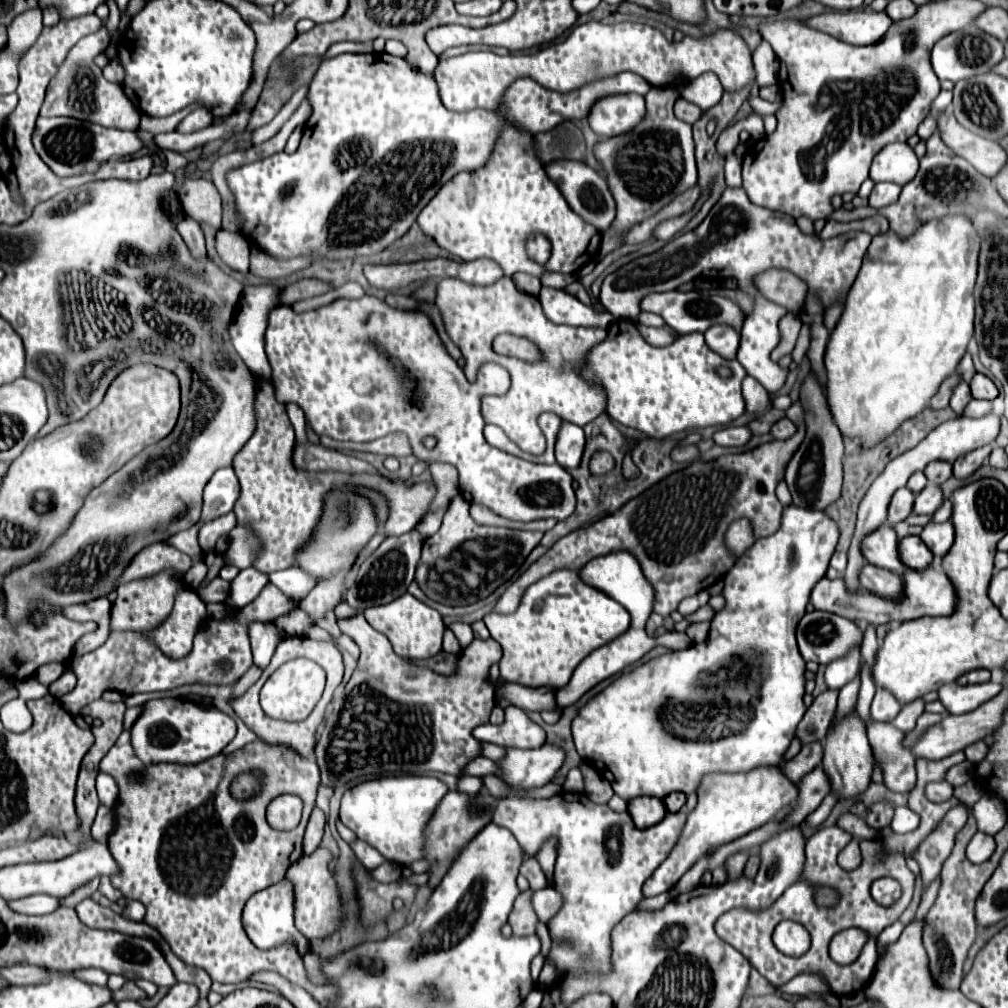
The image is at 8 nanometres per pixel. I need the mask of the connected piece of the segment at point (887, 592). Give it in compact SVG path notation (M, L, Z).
M872 564L864 566L864 570L860 574L860 584L868 592L878 594L884 600L900 602L904 598L904 580L898 574L894 574L894 572L876 568Z

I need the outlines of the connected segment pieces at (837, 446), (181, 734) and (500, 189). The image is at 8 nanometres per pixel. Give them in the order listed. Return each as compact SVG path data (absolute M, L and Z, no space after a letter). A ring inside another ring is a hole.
M810 374L800 392L800 400L806 410L806 438L786 466L786 484L790 488L792 502L796 506L816 508L816 510L824 510L830 502L834 502L840 496L842 456L844 456L842 434L840 434L838 426L832 424L828 406L826 406L826 398L822 398L822 396L824 394L822 394L818 382Z
M150 700L144 706L144 712L132 726L132 746L136 754L146 762L182 762L194 764L206 758L220 754L226 744L234 738L236 724L234 720L220 712L214 706L202 706L190 700Z
M514 124L504 126L500 130L490 160L474 172L460 172L450 182L446 182L428 202L428 206L418 214L416 222L426 236L436 240L440 248L448 250L450 254L456 254L462 260L490 258L502 266L506 276L514 276L516 272L526 272L536 278L542 278L546 272L576 274L576 270L580 270L586 262L594 260L602 238L602 234L598 234L594 226L586 224L578 214L570 210L558 186L546 176L544 164L540 162L534 148L534 136L526 130L516 128ZM532 232L540 232L552 242L552 256L546 264L532 262L524 252L526 236Z

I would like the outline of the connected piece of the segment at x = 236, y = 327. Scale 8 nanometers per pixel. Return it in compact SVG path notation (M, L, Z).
M266 284L264 286L246 286L240 296L236 314L228 326L230 342L236 348L238 356L242 358L242 362L248 366L248 370L252 374L256 374L264 380L268 380L268 376L270 376L270 364L264 354L264 332L268 326L268 312L272 308L276 308L276 300L278 300L278 290L272 286L266 286Z

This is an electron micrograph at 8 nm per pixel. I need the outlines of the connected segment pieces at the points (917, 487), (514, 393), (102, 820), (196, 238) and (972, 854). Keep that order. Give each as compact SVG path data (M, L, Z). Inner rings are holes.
M914 472L914 474L908 478L908 484L906 484L906 486L908 486L914 494L918 494L918 492L926 486L926 482L928 482L928 480L926 480L924 472Z
M506 276L492 286L470 286L456 278L444 278L438 282L436 288L436 306L450 340L460 348L466 360L464 374L470 382L476 380L478 368L486 362L496 362L510 372L510 390L498 398L484 398L482 416L486 424L500 426L508 434L508 438L516 442L524 452L542 454L546 450L546 438L538 426L538 416L542 412L554 412L566 422L584 426L606 410L604 388L598 384L590 384L580 376L588 352L592 350L592 346L603 341L603 329L552 324L544 316L538 298L520 292L512 278ZM502 332L524 336L538 344L544 360L538 364L528 364L518 358L492 352L492 340Z
M100 804L98 814L96 814L96 818L94 818L94 824L92 824L92 830L90 830L92 838L94 838L96 842L106 844L108 838L110 838L110 834L114 832L114 824L116 824L116 822L114 822L114 808L108 808L108 806Z
M184 218L184 222L178 224L178 232L184 238L190 254L194 258L204 258L206 256L206 248L204 248L204 234L198 226L198 222L194 222L192 218Z
M976 832L966 848L966 856L972 864L980 864L980 862L986 862L992 852L994 852L996 844L994 844L994 838L988 836L988 834L982 834L982 832Z

